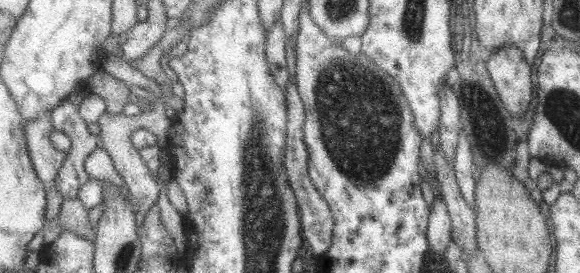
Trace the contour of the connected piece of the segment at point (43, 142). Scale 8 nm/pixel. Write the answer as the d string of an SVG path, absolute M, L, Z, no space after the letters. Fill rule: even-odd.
M53 110L48 111L43 117L38 117L25 125L28 152L30 152L36 172L43 179L47 189L54 186L69 154L69 152L60 152L56 146L52 146L52 113Z

